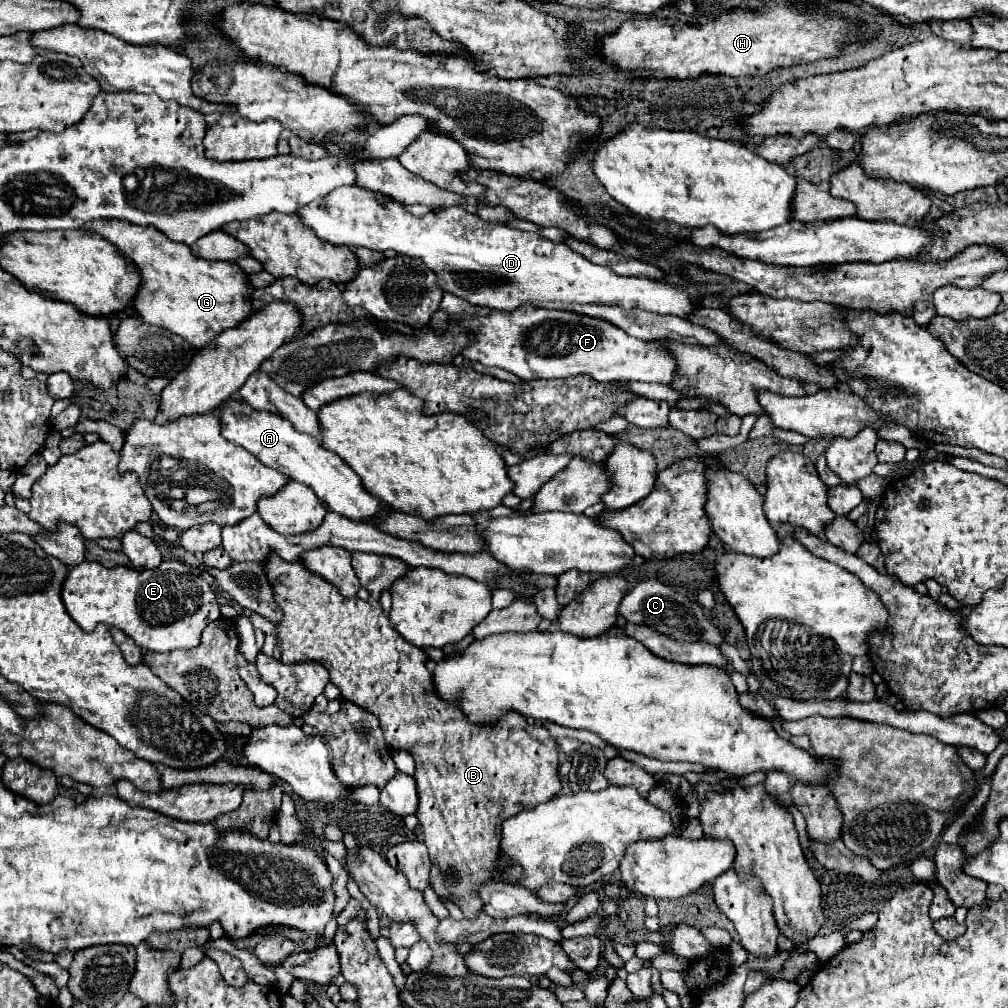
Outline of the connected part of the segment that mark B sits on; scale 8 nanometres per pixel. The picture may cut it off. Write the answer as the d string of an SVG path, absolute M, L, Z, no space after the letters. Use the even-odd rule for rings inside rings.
M275 552L263 562L267 580L273 586L275 602L283 610L283 618L277 624L277 646L281 648L283 662L303 662L321 660L331 674L331 682L341 690L345 700L371 710L383 730L385 740L395 750L411 752L415 760L417 792L419 792L419 828L417 838L427 844L431 858L431 888L437 896L455 898L455 904L463 910L467 918L475 918L481 912L483 902L475 894L475 886L489 880L499 854L501 822L521 810L533 808L541 802L551 800L561 790L557 776L559 754L557 742L541 726L541 722L529 722L521 714L507 712L499 722L471 722L467 714L459 710L455 702L443 700L435 686L433 674L427 670L427 654L417 646L407 644L403 652L403 638L391 628L387 616L381 612L379 604L369 604L355 598L345 598L341 592L329 584L319 574L307 570L303 562L287 562Z

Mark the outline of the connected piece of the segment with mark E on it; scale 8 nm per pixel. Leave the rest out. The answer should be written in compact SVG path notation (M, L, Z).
M165 560L157 570L133 570L129 566L115 566L105 568L99 562L81 562L79 566L73 566L67 580L63 582L63 604L69 612L69 616L85 630L91 632L99 622L107 626L115 626L123 630L129 638L135 640L135 644L141 650L153 650L153 652L173 652L173 650L189 650L199 646L203 628L217 620L219 604L215 600L213 588L203 580L201 572L197 568L191 568L177 560Z

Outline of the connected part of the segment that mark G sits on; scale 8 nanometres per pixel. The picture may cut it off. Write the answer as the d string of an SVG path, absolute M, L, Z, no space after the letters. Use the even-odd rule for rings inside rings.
M87 222L87 228L113 242L127 258L131 258L141 272L143 286L135 296L133 308L143 322L167 328L181 336L193 348L209 346L209 342L223 330L237 326L251 314L249 278L231 262L207 262L195 256L189 246L171 242L151 226L131 226L129 222Z

